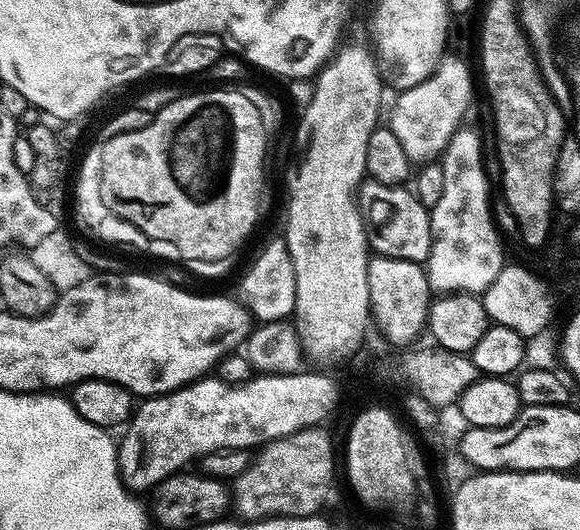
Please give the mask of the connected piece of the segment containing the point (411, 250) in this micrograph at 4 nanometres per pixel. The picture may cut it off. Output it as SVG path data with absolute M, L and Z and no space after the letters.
M366 180L359 190L359 208L365 218L374 254L418 263L428 262L435 234L429 221L430 210L420 201L416 192L399 185L381 185Z

